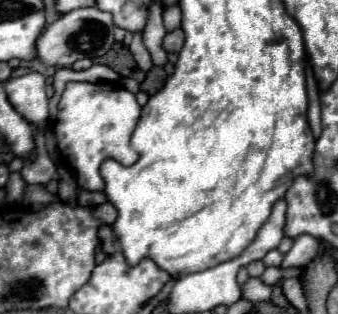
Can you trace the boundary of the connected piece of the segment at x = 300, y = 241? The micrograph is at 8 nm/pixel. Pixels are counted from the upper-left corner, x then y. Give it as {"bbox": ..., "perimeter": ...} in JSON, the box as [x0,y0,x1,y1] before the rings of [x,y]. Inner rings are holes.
{"bbox":[281,234,319,268],"perimeter":[[[307,234],[297,236],[293,242],[293,248],[285,254],[285,258],[281,262],[281,268],[307,266],[315,258],[317,248],[319,248],[319,242],[313,236],[307,236]]]}

